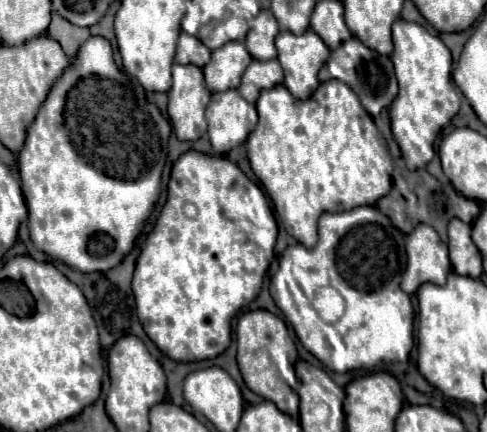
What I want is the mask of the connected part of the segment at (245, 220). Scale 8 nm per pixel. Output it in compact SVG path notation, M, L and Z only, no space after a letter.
M190 150L190 152L182 154L178 158L178 162L172 166L172 176L170 176L170 182L168 182L168 200L166 200L166 204L164 204L164 208L160 212L160 218L158 218L152 234L148 236L148 240L146 240L146 244L144 244L140 256L138 256L136 270L134 270L134 280L132 280L132 292L134 292L134 298L136 298L136 314L138 314L138 320L140 320L142 328L144 328L144 332L148 334L148 338L166 356L170 356L176 362L208 360L208 358L216 358L218 354L222 354L230 346L230 340L232 340L230 322L232 322L234 314L246 302L252 302L260 294L260 288L262 288L262 282L264 282L264 274L268 270L270 260L273 260L275 256L276 236L278 236L276 220L274 220L274 214L272 214L270 206L268 206L268 200L266 200L264 192L254 182L250 182L232 160L228 160L226 156L208 156L208 154L202 154L202 152L196 152L196 150Z

